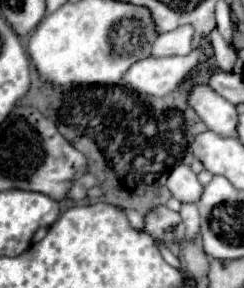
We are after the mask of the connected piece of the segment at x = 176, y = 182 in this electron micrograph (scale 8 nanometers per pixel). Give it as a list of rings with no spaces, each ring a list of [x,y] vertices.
[[[182,162],[174,166],[174,170],[168,176],[168,184],[166,186],[172,192],[172,196],[176,200],[180,200],[182,204],[198,202],[200,196],[202,196],[202,184],[198,182],[198,178],[192,172],[192,168],[182,164]]]

